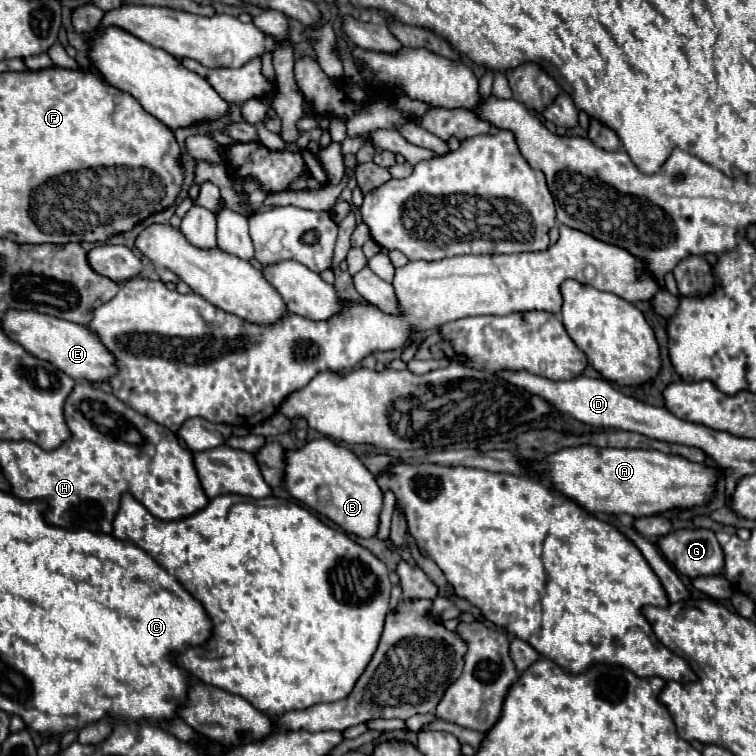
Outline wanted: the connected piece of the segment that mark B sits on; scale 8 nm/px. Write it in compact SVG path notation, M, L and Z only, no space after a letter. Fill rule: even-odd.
M314 439L314 441L308 441L298 451L286 451L284 485L294 499L308 505L310 509L316 509L324 517L332 519L344 531L358 537L374 537L378 533L384 493L378 487L376 477L346 447L338 447L328 439ZM320 485L326 485L332 493L332 501L328 505L318 503L316 491Z

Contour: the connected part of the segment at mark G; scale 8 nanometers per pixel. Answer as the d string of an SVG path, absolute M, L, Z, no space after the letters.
M680 529L658 539L658 545L682 575L710 577L720 575L724 569L722 547L710 529Z

